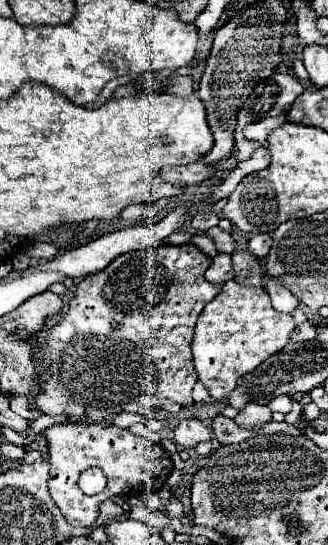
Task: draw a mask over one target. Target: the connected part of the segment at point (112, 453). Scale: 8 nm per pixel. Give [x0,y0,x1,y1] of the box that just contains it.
[46,424,172,526]

